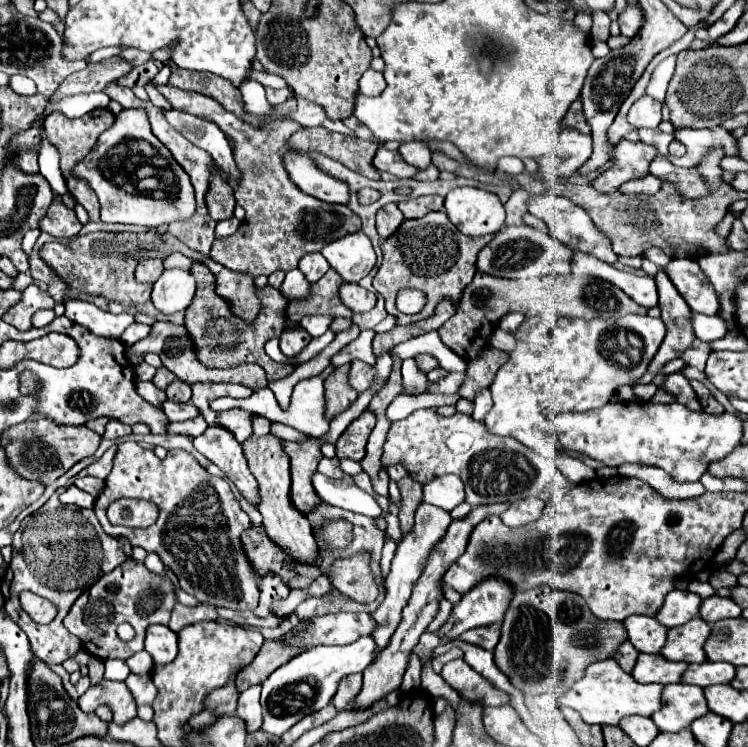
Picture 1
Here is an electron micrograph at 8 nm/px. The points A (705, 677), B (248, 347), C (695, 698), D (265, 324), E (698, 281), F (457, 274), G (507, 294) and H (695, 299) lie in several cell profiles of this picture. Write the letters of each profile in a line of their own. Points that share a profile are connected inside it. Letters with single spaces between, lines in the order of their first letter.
A
B D
C
E H
F
G

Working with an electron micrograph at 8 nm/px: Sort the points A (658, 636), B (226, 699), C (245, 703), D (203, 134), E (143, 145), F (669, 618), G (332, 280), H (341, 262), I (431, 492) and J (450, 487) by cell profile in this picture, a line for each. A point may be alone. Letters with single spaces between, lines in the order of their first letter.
A
B
C
D
E
F
G
H
I J

